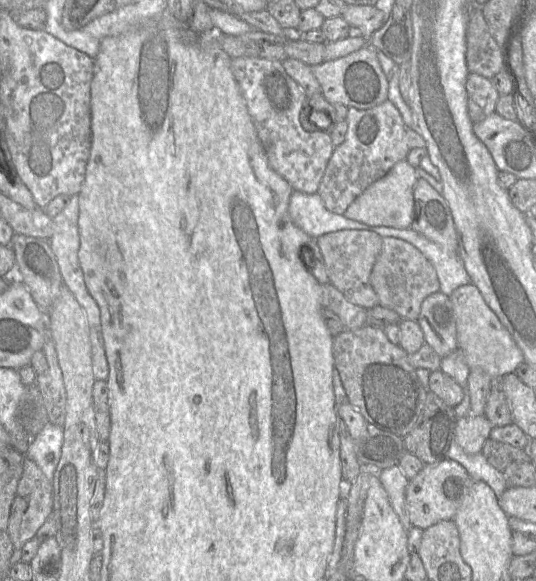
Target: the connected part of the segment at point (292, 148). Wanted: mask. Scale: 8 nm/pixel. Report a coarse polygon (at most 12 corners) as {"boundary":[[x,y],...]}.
{"boundary":[[279,61],[230,66],[270,168],[317,193],[335,147]]}

